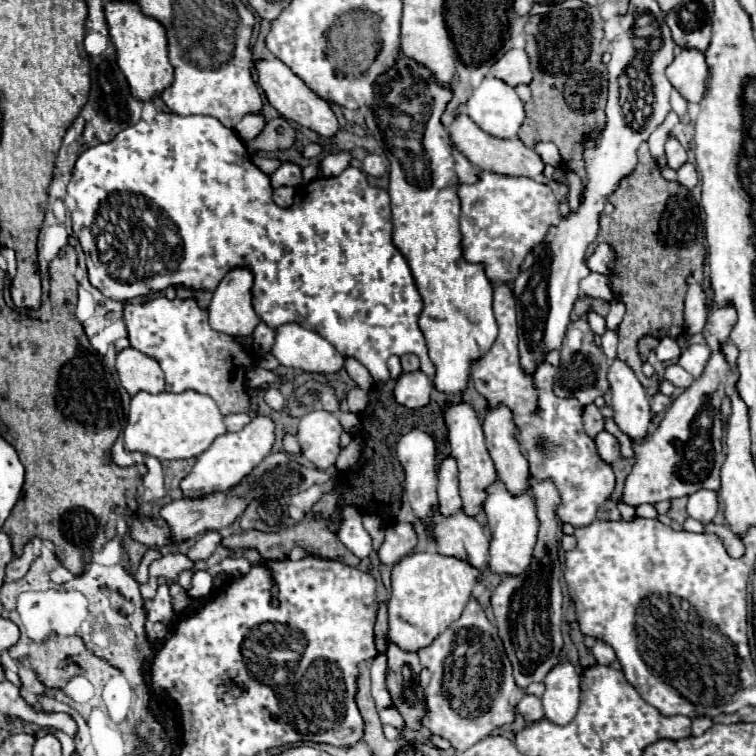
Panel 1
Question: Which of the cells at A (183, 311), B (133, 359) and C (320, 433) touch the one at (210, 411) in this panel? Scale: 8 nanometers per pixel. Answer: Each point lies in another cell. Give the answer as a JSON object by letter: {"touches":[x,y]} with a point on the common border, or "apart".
{"A":{"touches":[199,393]},"B":{"touches":[148,391]},"C":"apart"}

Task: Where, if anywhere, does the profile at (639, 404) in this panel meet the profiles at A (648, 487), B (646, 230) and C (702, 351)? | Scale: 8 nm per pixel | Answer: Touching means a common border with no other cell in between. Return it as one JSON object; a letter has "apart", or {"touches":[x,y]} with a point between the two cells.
{"A":{"touches":[645,438]},"B":{"touches":[633,372]},"C":"apart"}

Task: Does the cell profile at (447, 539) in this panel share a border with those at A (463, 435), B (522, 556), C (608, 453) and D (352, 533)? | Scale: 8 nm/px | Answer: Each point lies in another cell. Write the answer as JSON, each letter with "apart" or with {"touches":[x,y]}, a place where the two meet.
{"A":{"touches":[467,514]},"B":{"touches":[488,546]},"C":"apart","D":"apart"}

